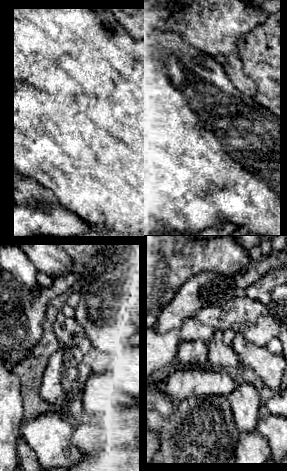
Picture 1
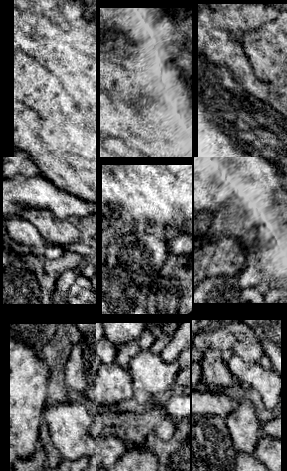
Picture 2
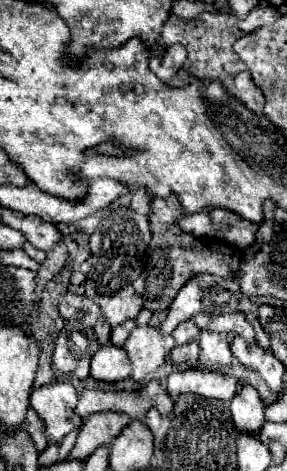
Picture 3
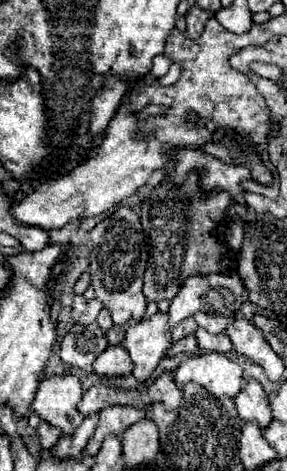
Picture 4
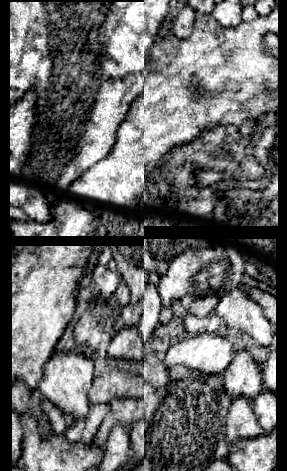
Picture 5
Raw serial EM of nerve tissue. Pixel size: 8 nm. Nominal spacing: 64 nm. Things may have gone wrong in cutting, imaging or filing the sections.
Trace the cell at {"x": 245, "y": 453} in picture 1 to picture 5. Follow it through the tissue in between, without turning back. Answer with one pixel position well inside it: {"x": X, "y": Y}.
{"x": 241, "y": 424}

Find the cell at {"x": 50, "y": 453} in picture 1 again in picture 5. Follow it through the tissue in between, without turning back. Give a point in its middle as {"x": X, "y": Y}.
{"x": 66, "y": 382}

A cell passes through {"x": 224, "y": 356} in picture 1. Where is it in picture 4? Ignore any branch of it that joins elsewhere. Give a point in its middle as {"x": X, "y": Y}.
{"x": 209, "y": 344}

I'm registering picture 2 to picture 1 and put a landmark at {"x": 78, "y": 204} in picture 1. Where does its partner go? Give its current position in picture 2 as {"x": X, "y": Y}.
{"x": 74, "y": 185}

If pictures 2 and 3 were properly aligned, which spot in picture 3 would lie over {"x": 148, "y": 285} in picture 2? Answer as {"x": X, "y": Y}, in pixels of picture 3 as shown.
{"x": 136, "y": 268}

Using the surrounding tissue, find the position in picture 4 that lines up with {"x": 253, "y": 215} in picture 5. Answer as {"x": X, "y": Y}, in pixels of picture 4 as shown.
{"x": 266, "y": 219}

